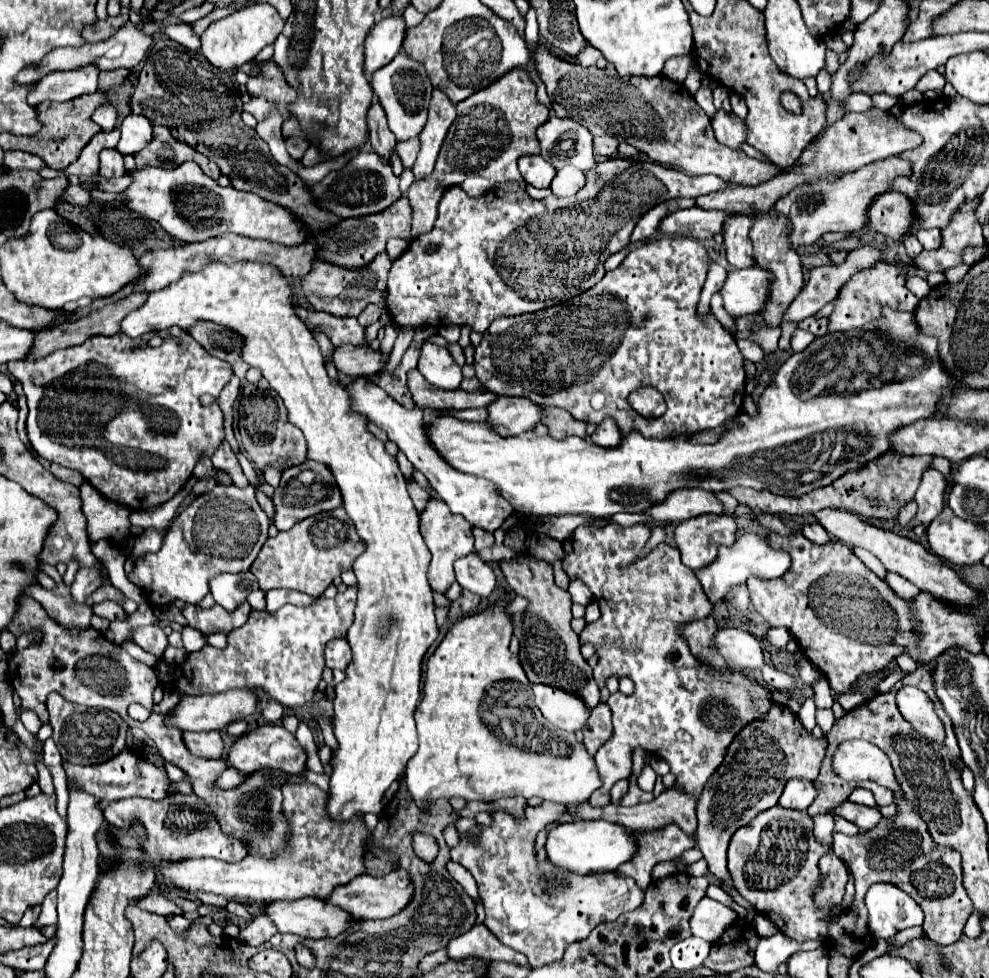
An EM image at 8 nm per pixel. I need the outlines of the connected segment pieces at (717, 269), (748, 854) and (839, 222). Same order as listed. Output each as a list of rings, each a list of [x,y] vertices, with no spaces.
[[[716,262],[710,264],[710,274],[706,278],[706,284],[704,284],[704,290],[702,290],[702,302],[700,302],[700,312],[702,314],[706,314],[706,310],[710,308],[710,298],[712,298],[714,292],[720,292],[722,284],[726,282],[726,276],[728,276],[726,268],[722,268]]]
[[[774,806],[758,814],[732,836],[728,846],[728,872],[744,900],[768,916],[782,934],[796,942],[824,942],[830,924],[824,920],[828,910],[814,906],[812,892],[820,884],[818,860],[830,850],[832,848],[814,840],[812,816],[806,810]]]
[[[886,158],[866,164],[866,168],[858,168],[858,172],[848,172],[846,176],[838,176],[838,180],[816,180],[814,184],[802,184],[802,188],[794,188],[790,196],[782,196],[774,204],[774,208],[784,214],[792,222],[790,240],[796,248],[814,244],[826,232],[858,232],[868,224],[866,210],[874,202],[874,196],[892,190],[892,180],[898,176],[910,176],[912,164],[904,158]]]

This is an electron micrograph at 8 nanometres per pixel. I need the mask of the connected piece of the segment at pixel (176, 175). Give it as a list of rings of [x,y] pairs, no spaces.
[[[184,162],[176,168],[144,168],[132,172],[134,182],[124,192],[128,206],[148,220],[158,222],[172,238],[182,242],[202,242],[226,232],[270,240],[284,246],[306,242],[298,216],[280,204],[266,202],[252,192],[238,192],[232,186],[222,188],[208,178],[196,162]]]

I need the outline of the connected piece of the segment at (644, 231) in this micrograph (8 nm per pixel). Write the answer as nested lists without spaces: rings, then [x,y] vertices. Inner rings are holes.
[[[678,198],[678,200],[670,200],[666,204],[658,204],[654,206],[634,228],[632,232],[632,242],[638,242],[638,240],[646,240],[650,236],[654,236],[658,232],[658,224],[670,214],[670,212],[676,212],[680,208],[692,208],[696,206],[692,198]]]

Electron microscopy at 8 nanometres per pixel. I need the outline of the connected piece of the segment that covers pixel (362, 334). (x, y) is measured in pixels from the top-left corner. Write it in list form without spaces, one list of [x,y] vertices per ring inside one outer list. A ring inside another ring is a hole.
[[[296,308],[298,316],[310,330],[322,330],[334,346],[366,344],[366,330],[358,324],[356,318],[336,318],[326,312],[316,312],[308,308]]]

